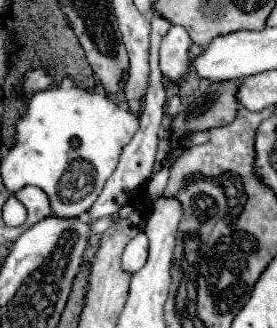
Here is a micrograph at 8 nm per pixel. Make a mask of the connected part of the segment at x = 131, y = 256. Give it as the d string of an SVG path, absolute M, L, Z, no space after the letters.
M137 233L129 241L129 245L125 247L125 251L123 251L123 257L121 257L123 271L129 273L129 275L135 275L147 263L147 249L149 249L147 235L145 233Z

